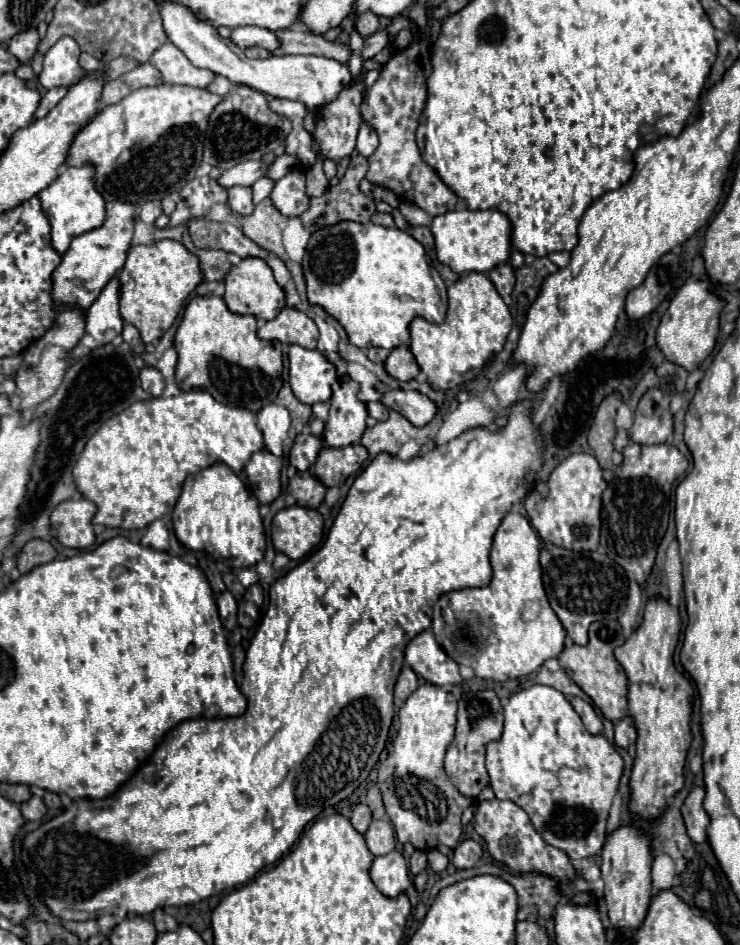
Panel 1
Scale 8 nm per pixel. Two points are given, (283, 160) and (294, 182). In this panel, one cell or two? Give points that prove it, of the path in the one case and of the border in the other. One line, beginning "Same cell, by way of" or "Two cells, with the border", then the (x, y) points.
Two cells, with the border (275, 182), (278, 179), (282, 179), (284, 175), (287, 175), (290, 171), (293, 171), (296, 168)

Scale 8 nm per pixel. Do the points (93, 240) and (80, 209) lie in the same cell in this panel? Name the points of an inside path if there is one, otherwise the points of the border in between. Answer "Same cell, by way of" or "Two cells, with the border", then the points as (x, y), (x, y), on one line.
Two cells, with the border (62, 255), (68, 252), (72, 241), (78, 235), (98, 229), (98, 227), (104, 224), (105, 202)

